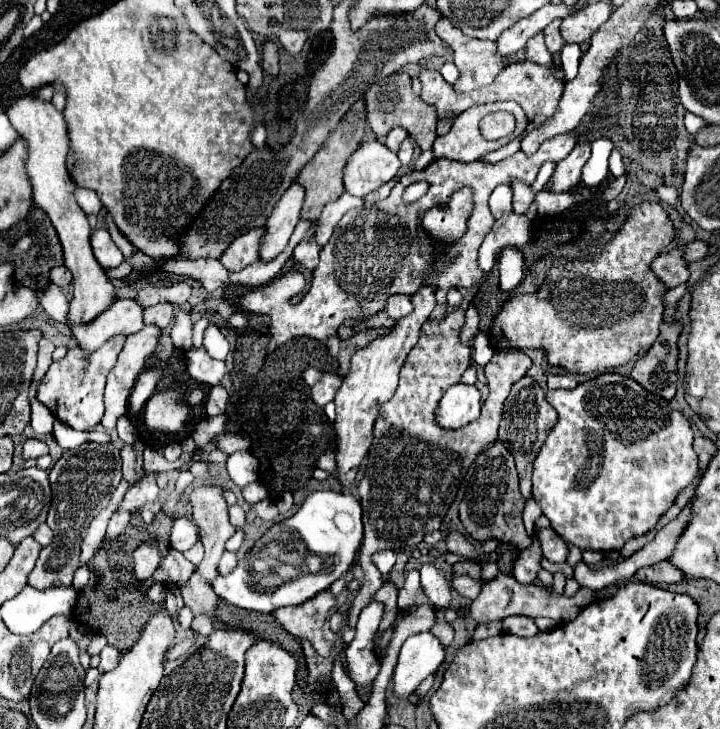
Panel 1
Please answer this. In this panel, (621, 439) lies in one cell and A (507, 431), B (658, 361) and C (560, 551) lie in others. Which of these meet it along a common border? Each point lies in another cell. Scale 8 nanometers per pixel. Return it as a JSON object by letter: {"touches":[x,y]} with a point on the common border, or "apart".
{"A":{"touches":[544,440]},"B":{"touches":[648,390]},"C":{"touches":[558,533]}}

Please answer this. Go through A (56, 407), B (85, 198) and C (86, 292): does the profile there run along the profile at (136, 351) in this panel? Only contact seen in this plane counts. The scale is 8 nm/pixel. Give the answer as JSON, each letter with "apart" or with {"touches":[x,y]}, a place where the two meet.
{"A":{"touches":[106,378]},"B":"apart","C":"apart"}

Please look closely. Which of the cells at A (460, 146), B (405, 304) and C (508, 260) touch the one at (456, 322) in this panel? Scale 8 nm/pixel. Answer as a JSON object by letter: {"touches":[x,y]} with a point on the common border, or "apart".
{"A":"apart","B":"apart","C":"apart"}

